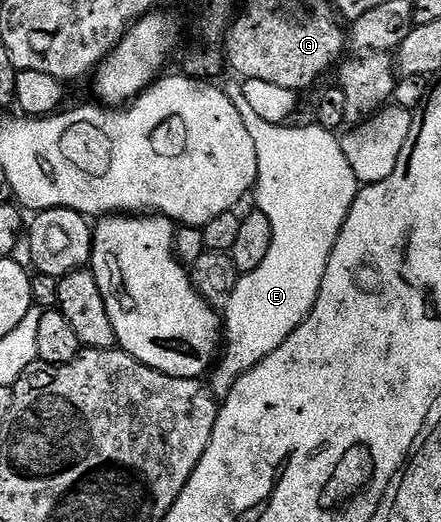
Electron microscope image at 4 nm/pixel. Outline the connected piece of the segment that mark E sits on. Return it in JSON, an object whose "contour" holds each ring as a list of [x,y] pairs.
{"contour":[[[244,104],[238,105],[237,111],[239,116],[243,116],[243,124],[247,124],[247,132],[251,132],[251,140],[255,140],[255,152],[257,153],[257,184],[255,187],[257,202],[255,202],[255,206],[263,216],[267,216],[271,220],[273,239],[271,240],[271,252],[267,252],[267,260],[263,260],[263,264],[259,264],[259,268],[255,268],[255,272],[242,274],[238,277],[235,292],[228,304],[223,307],[223,353],[211,374],[211,379],[213,378],[211,389],[217,396],[228,394],[229,389],[235,384],[235,380],[239,380],[239,376],[243,376],[251,368],[255,368],[255,364],[259,364],[259,360],[271,356],[271,352],[275,352],[275,348],[279,348],[279,344],[283,344],[283,340],[287,340],[287,336],[291,336],[291,332],[295,332],[295,328],[299,328],[299,324],[303,324],[303,320],[311,313],[315,300],[319,296],[319,288],[323,284],[323,276],[327,272],[327,264],[331,260],[331,252],[335,248],[339,232],[347,220],[349,209],[357,198],[359,189],[355,172],[351,172],[350,155],[345,155],[345,150],[341,147],[341,142],[337,139],[338,135],[334,131],[325,130],[316,124],[310,124],[310,126],[293,126],[294,124],[272,126],[267,124],[267,120],[263,120],[255,112],[251,112],[251,108],[247,108]]]}

